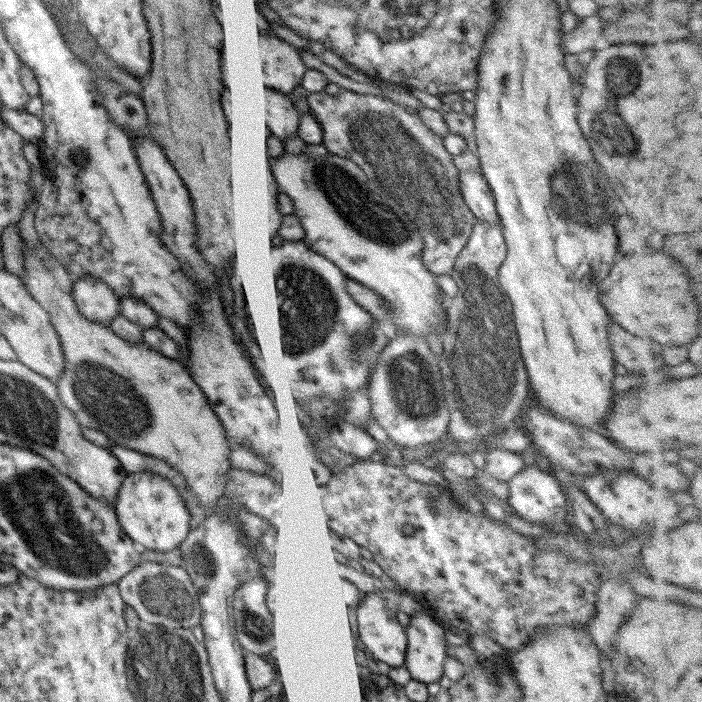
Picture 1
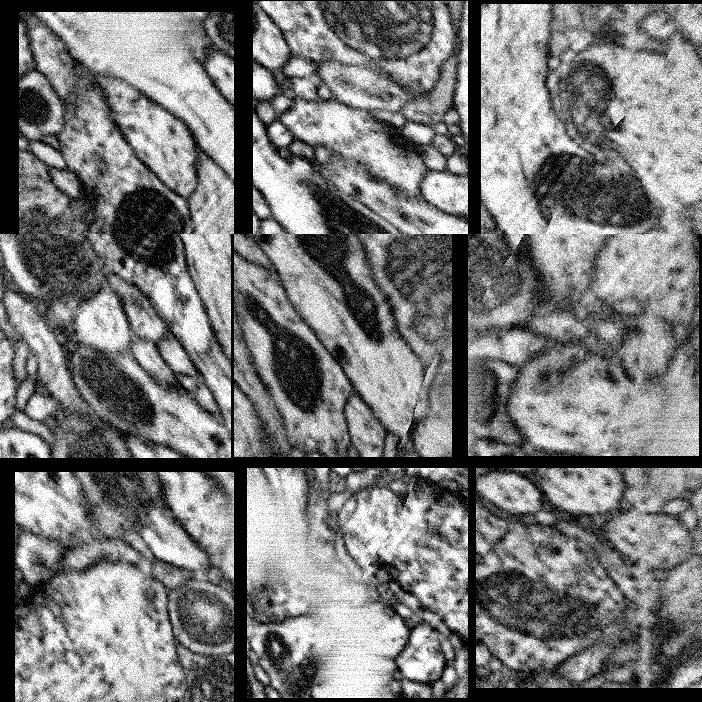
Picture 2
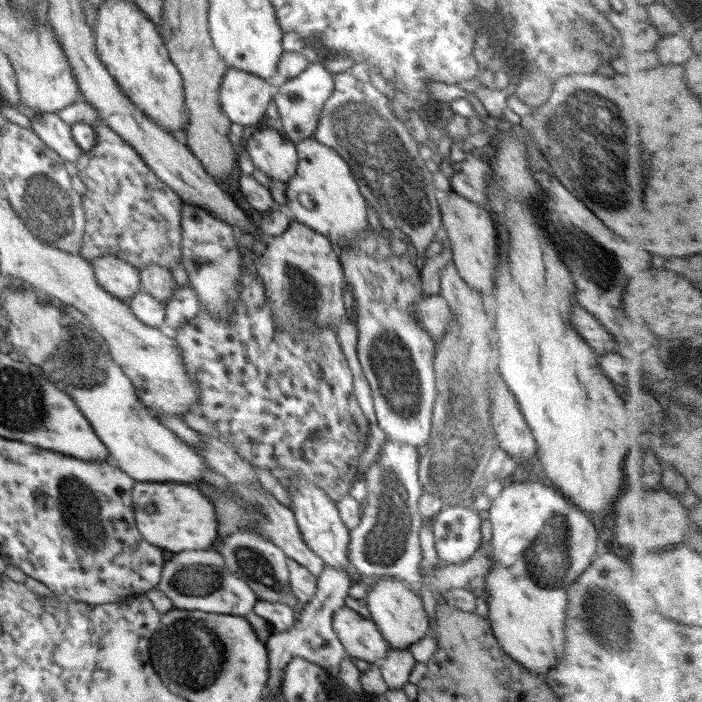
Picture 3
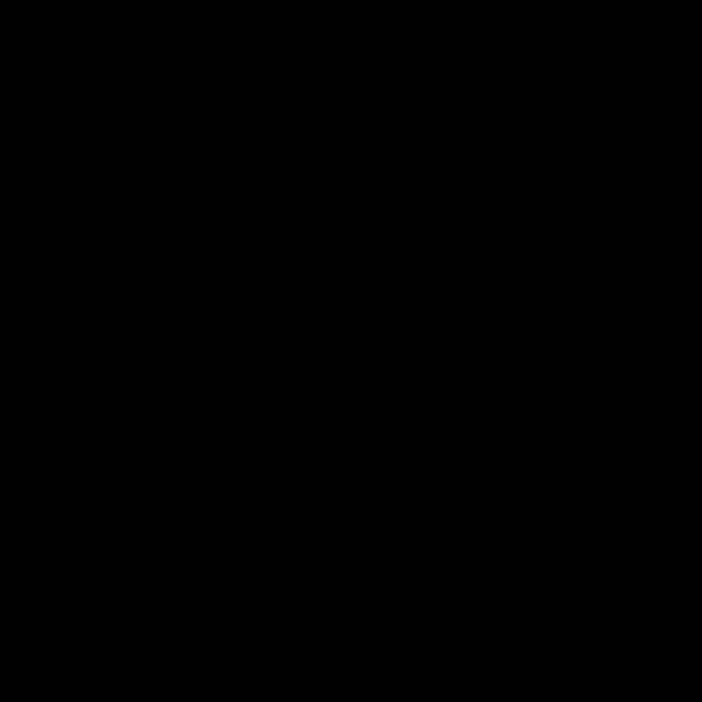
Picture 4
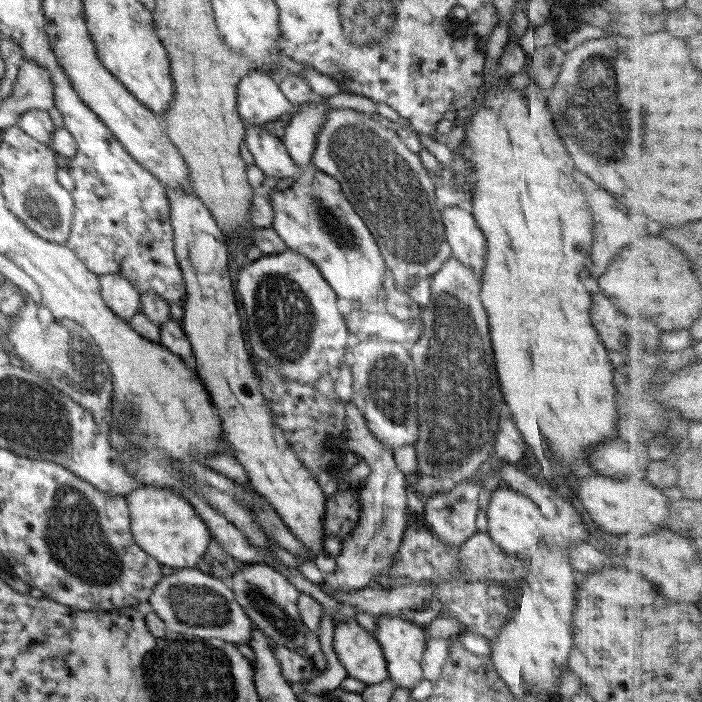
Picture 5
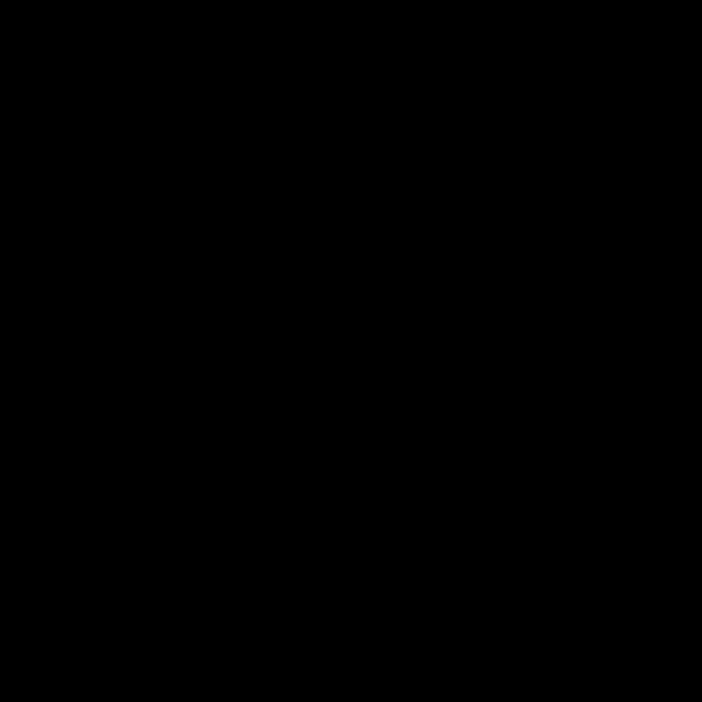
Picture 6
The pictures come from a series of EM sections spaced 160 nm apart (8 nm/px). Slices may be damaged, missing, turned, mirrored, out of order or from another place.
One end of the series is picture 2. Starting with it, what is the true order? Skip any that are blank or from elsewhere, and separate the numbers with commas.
2, 1, 5, 3

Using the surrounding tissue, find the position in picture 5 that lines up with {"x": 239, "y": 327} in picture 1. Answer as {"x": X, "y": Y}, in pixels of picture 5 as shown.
{"x": 249, "y": 341}

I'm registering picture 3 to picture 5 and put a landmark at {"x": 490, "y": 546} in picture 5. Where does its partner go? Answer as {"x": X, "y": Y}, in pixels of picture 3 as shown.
{"x": 497, "y": 543}

